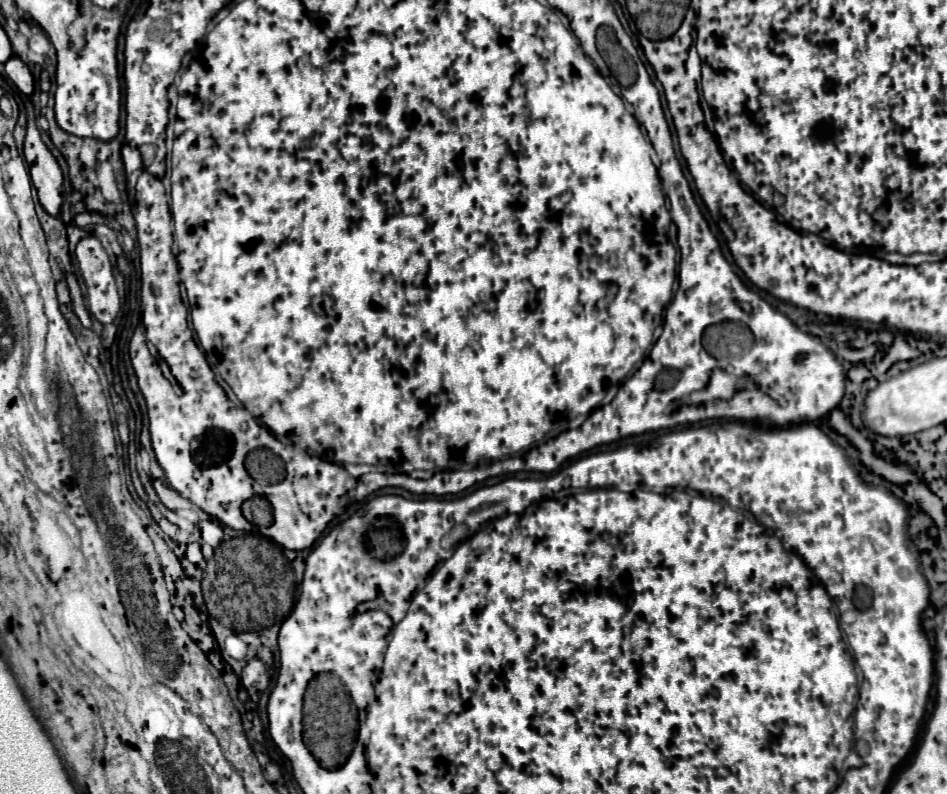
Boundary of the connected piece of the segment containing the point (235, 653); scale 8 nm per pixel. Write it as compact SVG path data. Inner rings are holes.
M230 634L230 636L226 638L226 648L224 648L224 650L226 650L234 660L244 660L248 646L246 646L246 642L242 642L236 634Z

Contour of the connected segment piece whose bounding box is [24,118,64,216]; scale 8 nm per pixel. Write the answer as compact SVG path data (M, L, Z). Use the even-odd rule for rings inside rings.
M32 118L28 120L28 132L26 132L26 140L24 140L24 156L26 156L26 162L30 166L32 184L38 192L40 204L44 206L44 210L48 214L58 216L62 202L64 202L62 168L58 166L56 158L46 148L46 144L42 142L40 132L36 128L36 122Z

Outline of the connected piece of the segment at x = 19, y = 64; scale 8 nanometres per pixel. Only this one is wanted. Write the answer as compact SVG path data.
M12 56L6 62L6 74L18 86L18 90L22 94L32 94L34 92L34 76L32 76L30 68L18 56Z

